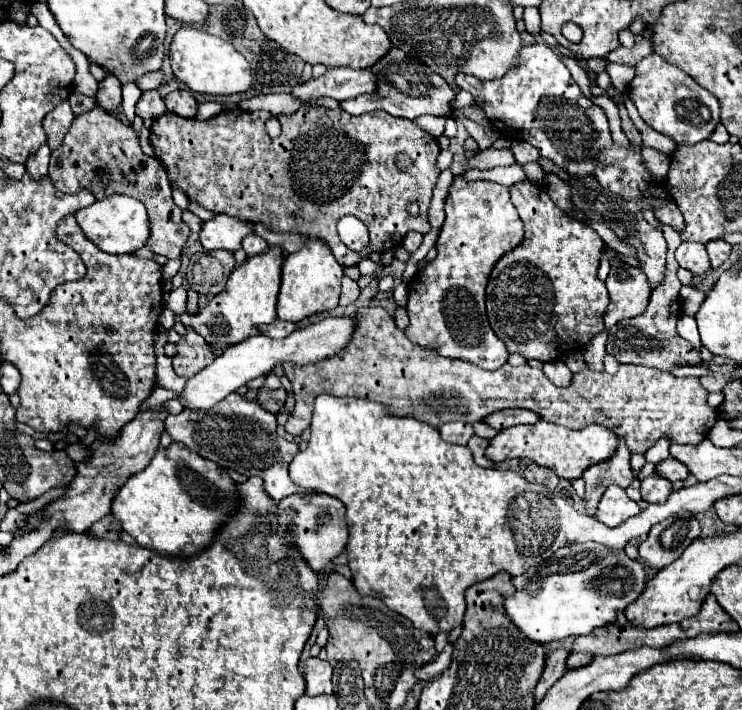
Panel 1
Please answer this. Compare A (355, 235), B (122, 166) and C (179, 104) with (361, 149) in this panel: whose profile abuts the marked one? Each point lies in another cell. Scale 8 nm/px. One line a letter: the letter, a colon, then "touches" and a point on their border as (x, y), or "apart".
A: touches (361, 222)
B: touches (165, 170)
C: touches (179, 115)

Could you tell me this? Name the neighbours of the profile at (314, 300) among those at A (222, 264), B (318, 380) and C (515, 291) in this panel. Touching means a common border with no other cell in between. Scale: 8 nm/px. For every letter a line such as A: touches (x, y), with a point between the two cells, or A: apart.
A: apart
B: apart
C: apart

